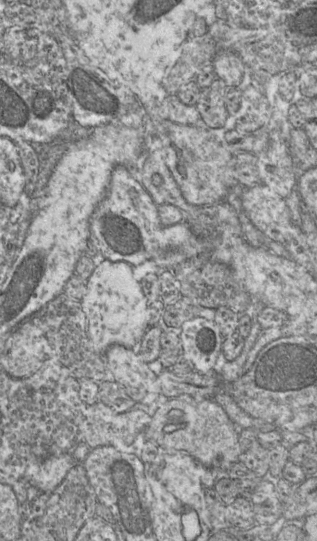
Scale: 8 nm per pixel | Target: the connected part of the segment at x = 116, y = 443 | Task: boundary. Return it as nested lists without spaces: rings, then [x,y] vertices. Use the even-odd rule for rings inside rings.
[[[97,401],[87,406],[84,417],[80,421],[80,433],[84,432],[84,443],[91,449],[100,446],[113,446],[119,452],[141,457],[142,445],[147,440],[145,431],[150,420],[151,416],[139,408],[134,407],[126,412],[115,412],[104,403]]]

